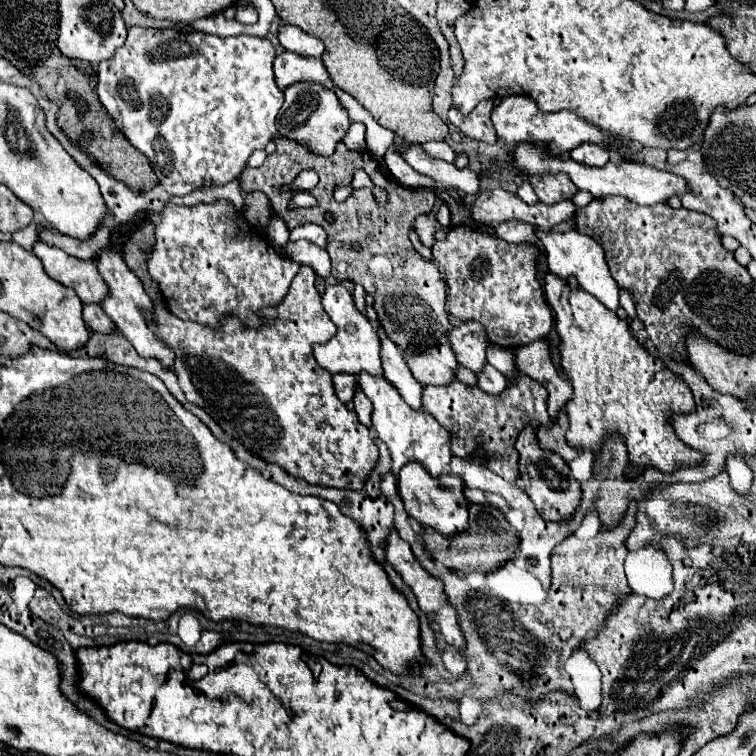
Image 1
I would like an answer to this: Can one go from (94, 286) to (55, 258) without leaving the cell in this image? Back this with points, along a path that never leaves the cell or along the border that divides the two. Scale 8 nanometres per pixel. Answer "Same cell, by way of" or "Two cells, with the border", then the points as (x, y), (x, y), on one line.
Same cell, by way of (91, 282)

